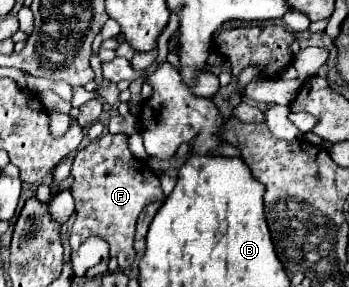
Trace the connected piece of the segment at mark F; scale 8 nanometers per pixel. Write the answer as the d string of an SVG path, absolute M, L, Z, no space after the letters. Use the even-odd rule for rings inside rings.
M104 134L86 148L78 150L72 166L72 196L76 200L76 220L70 230L70 246L76 248L84 238L96 234L110 244L110 256L118 258L118 266L130 268L134 262L134 228L138 214L156 198L164 198L160 178L146 160L134 158L128 150L124 134Z

